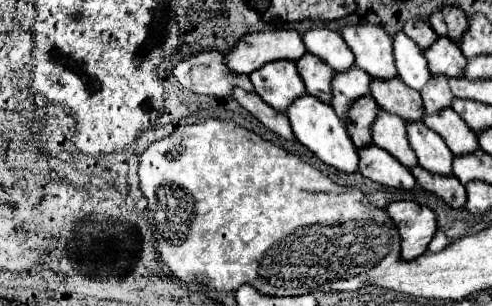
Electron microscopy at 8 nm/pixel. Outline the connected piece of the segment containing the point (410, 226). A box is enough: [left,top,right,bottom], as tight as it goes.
[387,201,437,261]

